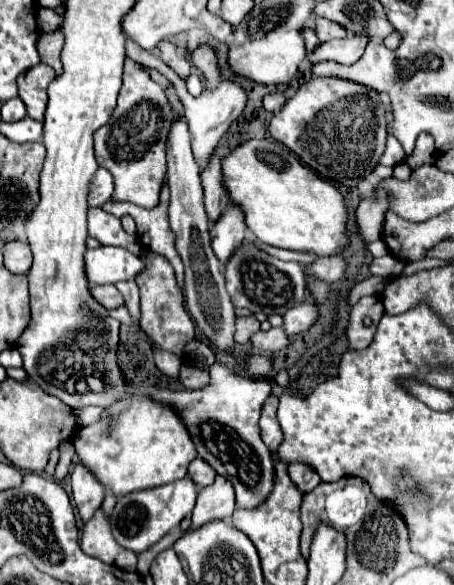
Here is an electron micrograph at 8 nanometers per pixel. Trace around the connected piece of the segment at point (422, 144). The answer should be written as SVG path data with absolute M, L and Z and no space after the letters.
M424 133L418 136L412 155L407 157L407 163L414 170L426 164L434 164L437 156L432 135Z

